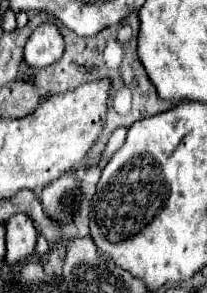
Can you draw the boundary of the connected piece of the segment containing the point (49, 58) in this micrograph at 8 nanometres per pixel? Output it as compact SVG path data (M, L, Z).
M41 24L27 40L23 60L29 68L45 68L55 64L63 54L63 38L53 24Z

